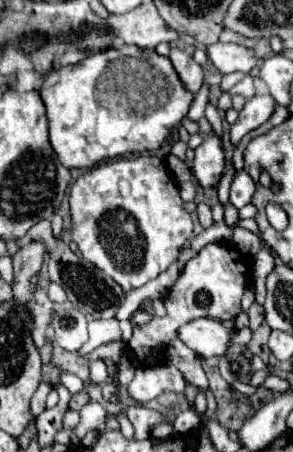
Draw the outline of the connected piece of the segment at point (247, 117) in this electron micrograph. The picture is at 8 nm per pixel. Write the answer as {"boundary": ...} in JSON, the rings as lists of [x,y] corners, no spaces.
{"boundary":[[[260,95],[260,97],[252,97],[246,101],[244,109],[238,113],[238,121],[232,125],[230,129],[230,139],[234,145],[238,145],[238,141],[248,133],[254,131],[256,127],[260,127],[274,111],[274,99],[270,95]]]}

